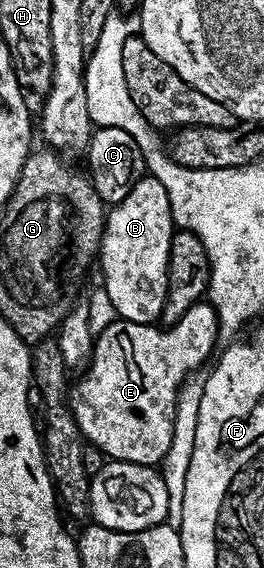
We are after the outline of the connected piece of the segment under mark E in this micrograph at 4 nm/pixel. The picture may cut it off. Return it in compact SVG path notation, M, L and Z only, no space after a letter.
M198 303L187 311L187 315L183 315L183 319L177 325L168 327L158 327L156 324L140 325L139 323L131 323L130 321L122 321L116 319L103 332L96 334L93 342L93 353L87 368L81 374L81 382L77 386L75 384L69 389L69 409L74 415L75 421L79 425L79 431L82 433L84 440L88 444L99 447L105 452L106 458L114 461L126 461L127 463L135 463L136 465L147 465L150 467L160 466L161 460L167 455L167 451L171 447L173 432L175 431L175 407L177 406L177 396L181 390L181 386L185 384L190 375L198 372L197 368L208 359L212 358L213 344L219 341L219 330L217 327L217 313L212 305L208 303Z

